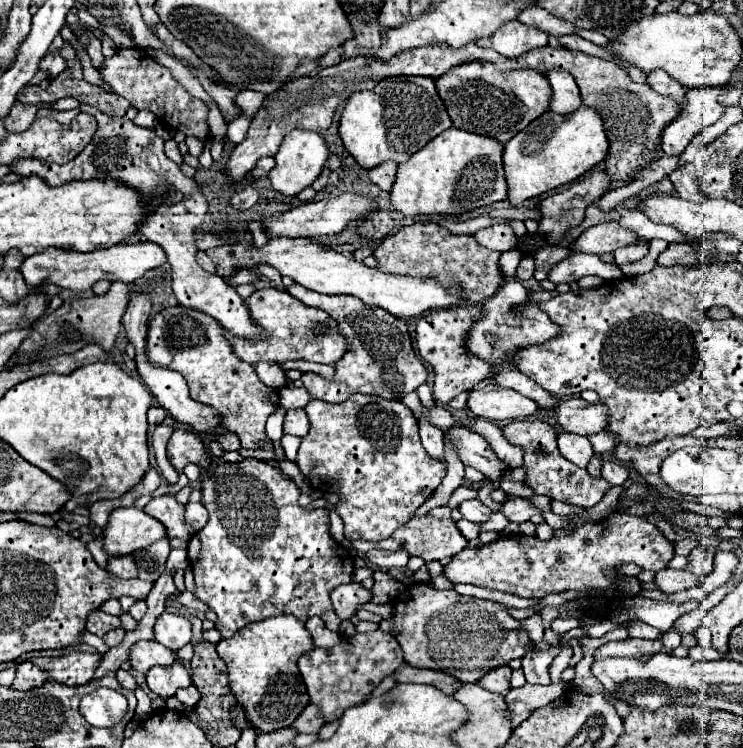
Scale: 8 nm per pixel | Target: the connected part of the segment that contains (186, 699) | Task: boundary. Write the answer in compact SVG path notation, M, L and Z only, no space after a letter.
M190 686L190 688L184 688L184 690L178 690L176 692L176 698L182 702L184 710L192 710L196 706L196 702L200 700L200 692L196 686Z

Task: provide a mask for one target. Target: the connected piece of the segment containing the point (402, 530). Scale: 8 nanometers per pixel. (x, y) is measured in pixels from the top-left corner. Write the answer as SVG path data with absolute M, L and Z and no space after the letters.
M414 516L404 526L396 528L394 534L390 538L382 540L382 542L376 543L359 539L352 540L351 543L357 551L364 554L371 549L390 550L390 552L404 550L410 556L420 556L424 562L430 562L430 560L442 560L442 558L448 558L448 556L456 556L460 550L466 548L468 540L464 540L462 534L460 534L460 530L456 530L456 520L452 520L452 518Z

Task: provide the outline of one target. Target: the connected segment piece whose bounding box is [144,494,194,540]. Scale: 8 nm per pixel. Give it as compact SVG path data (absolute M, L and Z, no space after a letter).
M172 494L152 498L144 512L162 522L162 526L166 528L166 538L188 540L194 536L192 526L188 526L184 520L184 506Z

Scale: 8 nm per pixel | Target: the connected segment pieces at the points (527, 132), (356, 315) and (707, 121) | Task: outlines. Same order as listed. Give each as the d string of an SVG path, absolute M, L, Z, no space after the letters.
M580 106L574 114L568 116L554 114L552 110L542 114L504 146L502 162L510 206L520 206L534 196L570 184L598 162L602 162L606 152L608 138L604 134L600 116L592 108Z
M292 284L288 288L288 294L292 294L302 304L308 304L312 308L326 310L336 322L340 324L340 334L348 338L348 354L334 362L334 378L324 380L320 374L306 372L302 374L302 382L312 394L312 398L324 400L324 402L344 402L352 394L376 394L382 398L402 400L404 394L410 394L420 384L426 382L428 370L420 362L420 358L414 354L412 340L408 334L408 326L402 318L396 318L388 314L386 310L380 310L378 306L364 306L358 298L352 296L326 296L312 292L300 284Z
M688 88L686 90L686 106L680 120L674 120L662 134L662 150L666 156L680 156L690 144L692 136L712 126L722 114L724 106L718 104L720 90L718 88Z

